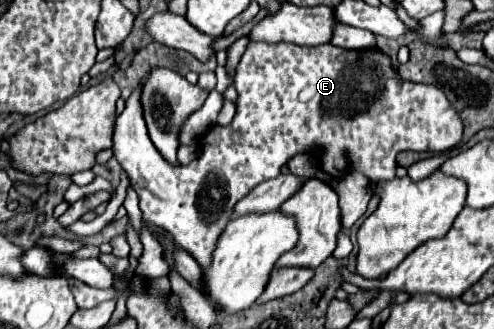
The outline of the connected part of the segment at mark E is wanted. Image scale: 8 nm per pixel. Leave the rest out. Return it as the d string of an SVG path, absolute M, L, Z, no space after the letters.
M250 42L238 68L236 68L236 90L238 90L238 100L236 100L236 114L234 114L234 120L228 124L228 126L218 126L214 124L210 130L208 130L208 136L204 134L202 138L202 146L200 146L200 154L198 158L194 158L188 166L172 166L170 162L167 162L161 154L156 150L156 146L152 144L150 136L142 132L142 108L138 106L140 104L140 86L134 90L134 94L128 98L126 102L126 108L124 112L118 116L116 120L116 126L114 126L114 144L112 144L112 150L114 150L114 156L116 160L122 164L122 168L126 170L128 178L130 178L130 184L132 188L136 190L138 198L140 198L140 210L144 212L144 220L146 222L154 222L156 226L162 226L172 238L174 242L178 242L178 246L182 246L184 250L190 250L190 254L194 254L194 258L198 260L200 266L206 266L206 262L210 262L210 250L214 250L214 242L218 240L218 234L222 232L222 226L226 226L228 222L228 216L230 216L230 210L234 208L234 202L238 202L238 198L244 198L254 186L258 186L260 182L264 180L270 180L270 178L276 178L280 174L280 168L290 160L294 158L296 154L304 152L304 154L312 154L314 150L318 152L318 146L320 146L320 166L326 174L330 174L332 178L342 178L350 172L360 172L364 174L372 184L378 184L378 182L386 182L386 180L392 180L396 174L396 154L402 152L402 150L414 150L414 152L444 152L444 150L450 150L454 148L460 138L462 138L462 120L458 118L458 112L450 106L446 94L436 88L436 86L426 86L426 84L418 84L418 82L408 82L408 80L402 80L398 76L398 70L392 66L392 60L386 52L382 52L380 48L368 48L368 50L346 50L346 48L338 48L338 46L332 46L332 44L320 44L320 46L314 46L314 48L304 48L304 46L290 46L290 44L266 44L266 42Z

